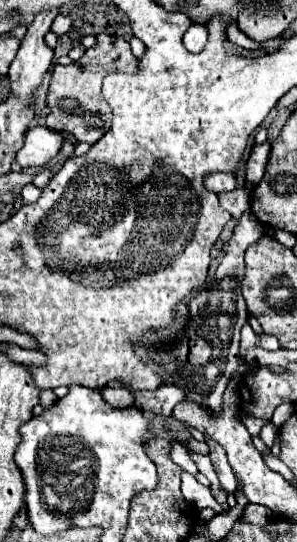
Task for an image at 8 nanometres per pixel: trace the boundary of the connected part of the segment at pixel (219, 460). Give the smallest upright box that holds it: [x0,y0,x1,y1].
[206,437,237,494]

